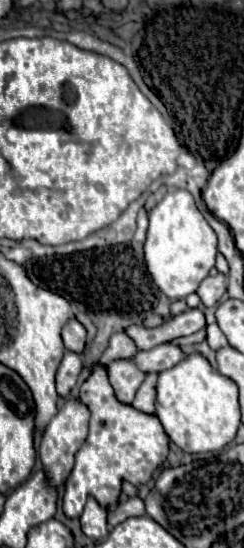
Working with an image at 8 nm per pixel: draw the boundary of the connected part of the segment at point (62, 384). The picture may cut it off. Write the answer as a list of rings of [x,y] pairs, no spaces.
[[[65,353],[61,365],[59,365],[59,371],[57,371],[57,393],[59,397],[69,397],[73,387],[77,385],[77,377],[83,369],[83,361],[81,361],[81,355],[73,355],[73,353]]]

